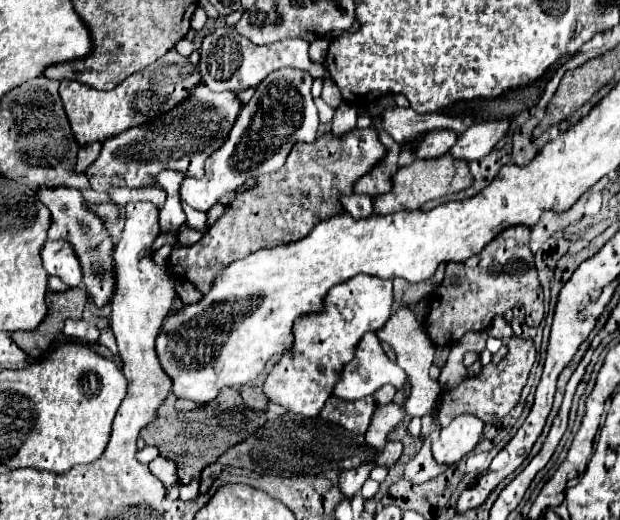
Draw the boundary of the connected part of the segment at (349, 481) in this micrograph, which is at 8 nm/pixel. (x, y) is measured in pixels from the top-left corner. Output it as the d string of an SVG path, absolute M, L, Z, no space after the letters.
M368 461L366 465L362 465L362 467L358 467L358 469L342 471L342 473L340 473L340 483L338 483L340 493L342 493L346 499L352 499L352 497L360 491L360 487L364 485L364 481L368 479L368 473L370 473L372 467L374 467L372 461Z

